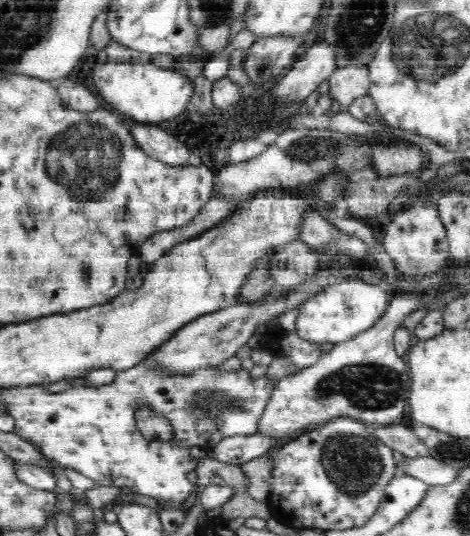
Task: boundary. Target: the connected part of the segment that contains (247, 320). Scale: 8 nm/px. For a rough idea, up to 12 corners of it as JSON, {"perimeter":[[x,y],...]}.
{"perimeter":[[327,271],[281,301],[239,301],[184,325],[147,357],[161,370],[219,365],[247,345],[261,321],[329,287]]}

